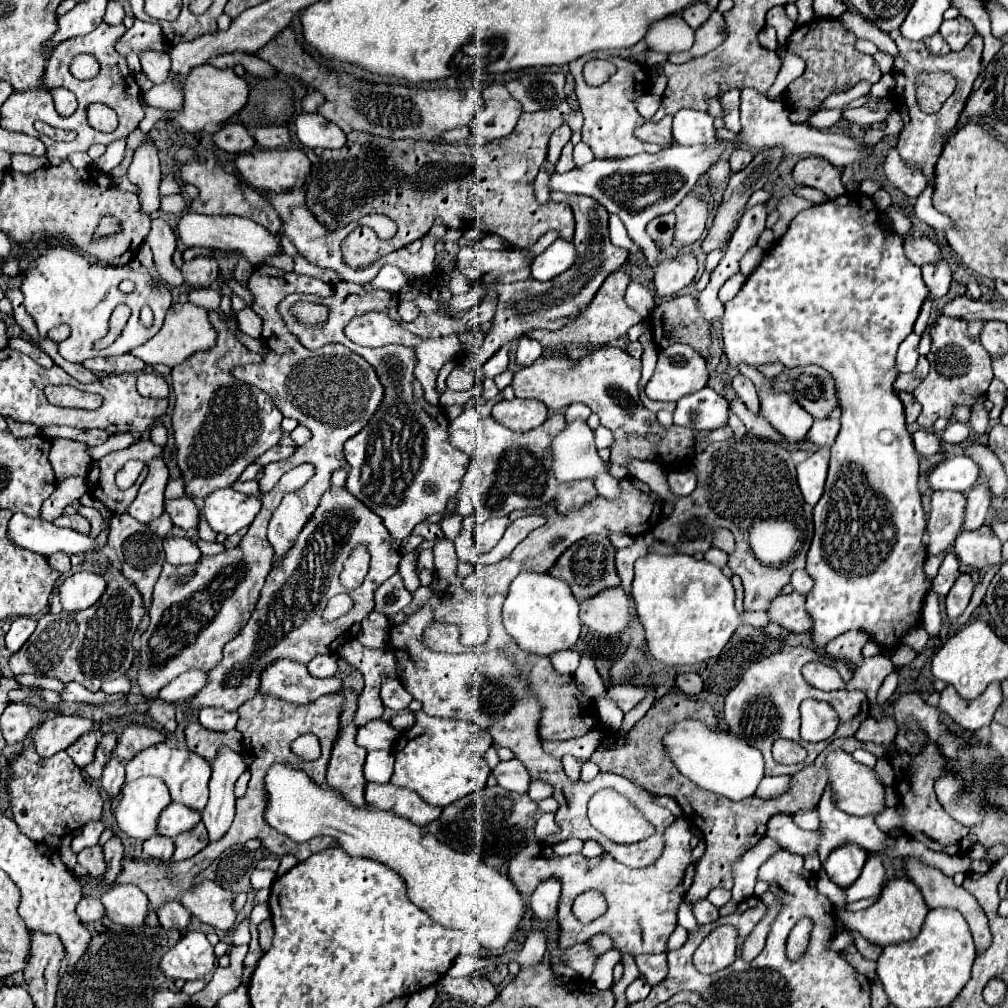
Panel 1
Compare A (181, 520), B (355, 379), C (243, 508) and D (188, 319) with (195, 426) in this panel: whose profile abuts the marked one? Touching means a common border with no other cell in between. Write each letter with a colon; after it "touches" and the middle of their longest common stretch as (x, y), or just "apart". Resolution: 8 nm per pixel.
A: touches (192, 499)
B: touches (257, 385)
C: touches (215, 491)
D: touches (207, 349)

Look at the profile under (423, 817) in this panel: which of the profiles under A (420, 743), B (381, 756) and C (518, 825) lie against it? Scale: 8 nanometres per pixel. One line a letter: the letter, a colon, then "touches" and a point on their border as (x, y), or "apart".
A: touches (418, 793)
B: touches (378, 782)
C: touches (434, 820)

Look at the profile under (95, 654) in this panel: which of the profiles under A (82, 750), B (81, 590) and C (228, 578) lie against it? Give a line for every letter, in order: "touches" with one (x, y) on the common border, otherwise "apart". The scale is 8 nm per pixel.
A: apart
B: touches (94, 602)
C: touches (136, 656)

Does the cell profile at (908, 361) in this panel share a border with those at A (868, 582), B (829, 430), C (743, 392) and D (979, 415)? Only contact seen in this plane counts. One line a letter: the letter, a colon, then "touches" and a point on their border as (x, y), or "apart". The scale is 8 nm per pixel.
A: touches (897, 350)
B: apart
C: apart
D: apart

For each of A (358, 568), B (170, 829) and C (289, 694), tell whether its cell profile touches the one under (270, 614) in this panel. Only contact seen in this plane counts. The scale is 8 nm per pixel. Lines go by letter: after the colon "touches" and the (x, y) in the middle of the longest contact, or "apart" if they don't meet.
A: touches (344, 562)
B: apart
C: touches (273, 661)

